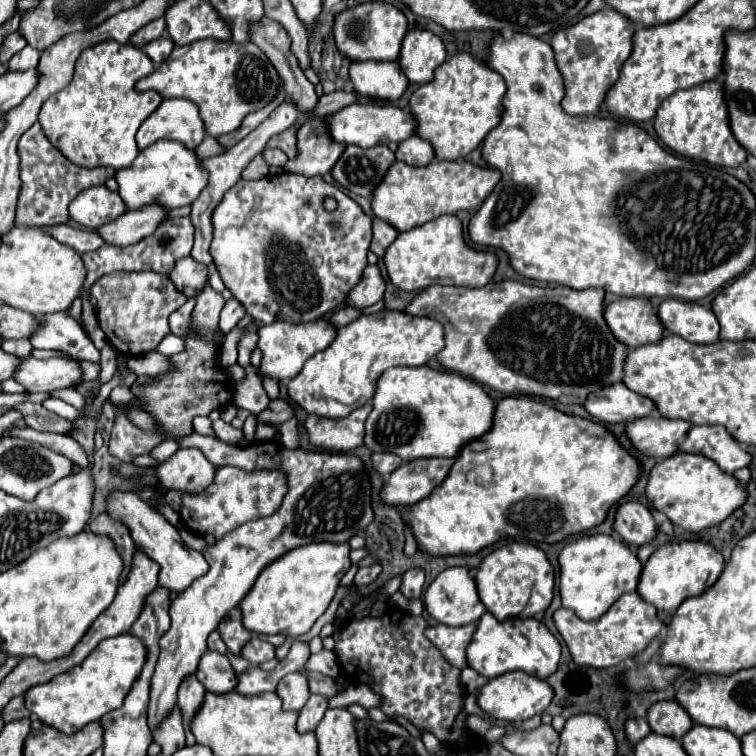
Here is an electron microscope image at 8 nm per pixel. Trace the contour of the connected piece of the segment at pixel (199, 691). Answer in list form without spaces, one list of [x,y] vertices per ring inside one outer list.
[[[194,675],[184,679],[184,683],[178,689],[178,707],[182,711],[182,721],[186,727],[186,745],[196,743],[196,739],[190,731],[190,719],[194,719],[194,715],[198,713],[198,707],[202,705],[204,695],[206,695],[206,689],[202,687],[202,683],[198,683],[198,679]]]

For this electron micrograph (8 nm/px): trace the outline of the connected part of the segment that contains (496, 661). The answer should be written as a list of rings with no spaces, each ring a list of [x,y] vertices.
[[[486,613],[476,625],[470,645],[466,647],[468,667],[478,671],[482,677],[494,679],[508,671],[524,671],[538,679],[552,675],[560,661],[560,643],[538,619],[506,619],[498,621]]]

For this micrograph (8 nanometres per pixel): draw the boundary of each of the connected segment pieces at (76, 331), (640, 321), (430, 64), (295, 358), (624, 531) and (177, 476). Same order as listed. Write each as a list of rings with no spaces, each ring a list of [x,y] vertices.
[[[54,313],[54,315],[38,317],[38,319],[42,319],[42,327],[30,337],[30,343],[36,349],[60,351],[60,353],[66,353],[68,357],[78,359],[78,361],[100,361],[100,351],[96,349],[94,343],[82,331],[82,327],[68,313]]]
[[[620,297],[606,305],[604,317],[616,339],[622,339],[630,349],[658,343],[664,335],[662,323],[658,323],[658,311],[646,297]]]
[[[426,29],[410,31],[402,41],[400,67],[410,83],[424,85],[434,77],[434,69],[444,63],[446,49],[438,35]]]
[[[318,319],[310,323],[298,323],[298,325],[282,323],[282,321],[272,325],[262,325],[258,329],[258,349],[262,351],[260,371],[278,381],[286,377],[296,377],[308,357],[316,355],[318,351],[324,351],[334,341],[336,331],[338,327],[332,325],[328,319]]]
[[[622,503],[618,507],[616,513],[616,521],[614,521],[614,531],[632,547],[642,547],[642,545],[650,545],[658,533],[656,521],[652,517],[652,513],[636,503]]]
[[[178,449],[168,461],[156,467],[158,479],[166,489],[180,493],[202,493],[216,475],[214,467],[206,455],[198,449]]]

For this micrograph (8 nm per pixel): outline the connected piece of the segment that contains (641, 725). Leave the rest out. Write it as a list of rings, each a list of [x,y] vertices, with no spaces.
[[[634,717],[634,719],[628,719],[628,721],[624,723],[624,731],[626,731],[628,741],[634,745],[634,743],[638,743],[642,737],[646,737],[652,729],[650,729],[650,725],[646,723],[646,719]]]

